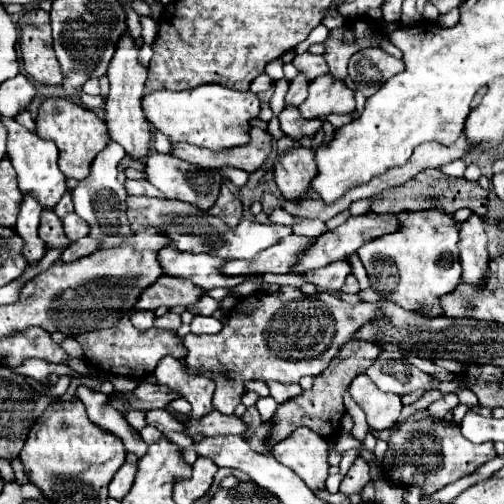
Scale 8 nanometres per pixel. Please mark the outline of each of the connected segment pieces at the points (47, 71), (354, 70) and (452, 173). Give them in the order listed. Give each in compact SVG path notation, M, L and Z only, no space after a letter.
M40 7L28 9L18 19L20 29L20 51L26 73L44 85L62 83L62 73L52 49L50 15Z
M364 49L362 53L354 53L348 65L348 75L364 97L374 95L378 87L402 71L404 63L384 49Z
M452 161L450 165L442 165L440 169L448 177L462 177L464 175L464 169L466 169L466 163L464 161Z

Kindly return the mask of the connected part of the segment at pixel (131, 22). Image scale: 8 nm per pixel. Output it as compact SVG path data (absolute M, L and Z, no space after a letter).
M128 11L128 21L126 21L126 25L128 25L128 33L130 33L130 37L132 39L140 39L140 17L134 13L134 11Z

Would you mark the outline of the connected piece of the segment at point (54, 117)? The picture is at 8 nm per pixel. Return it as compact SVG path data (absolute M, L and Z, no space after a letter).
M46 99L40 105L38 119L36 119L36 135L42 139L52 139L60 149L60 171L66 177L82 181L90 173L90 165L96 155L106 147L110 135L106 133L106 123L94 111L88 111L70 99Z

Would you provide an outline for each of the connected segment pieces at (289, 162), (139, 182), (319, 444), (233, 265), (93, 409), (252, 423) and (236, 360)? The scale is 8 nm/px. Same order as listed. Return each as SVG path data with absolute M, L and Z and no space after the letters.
M290 149L276 161L274 181L288 201L300 201L308 195L310 183L316 177L316 161L310 149Z
M136 179L136 181L126 181L126 191L128 191L128 195L146 195L146 197L160 197L160 199L164 199L162 197L162 193L156 189L156 187L152 187L146 179Z
M298 427L272 447L278 463L290 467L312 491L324 489L328 479L328 443L312 429Z
M288 235L280 243L264 249L258 253L252 261L228 261L222 271L226 275L250 275L250 273L288 273L296 261L298 255L308 251L316 237L304 237L304 235Z
M80 385L80 395L76 395L76 397L80 397L80 401L86 405L90 421L96 423L98 427L118 435L126 443L126 451L128 453L134 453L138 457L142 457L146 453L148 445L144 441L136 441L134 439L128 421L114 407L110 407L108 397L104 393L94 393L88 387Z
M256 405L248 407L248 409L246 409L246 413L242 415L242 419L246 419L246 421L248 421L248 429L246 429L246 437L250 437L250 435L252 435L252 431L254 431L254 429L256 429L258 425L262 425L262 421L260 421L260 413L258 413Z
M282 287L278 293L258 293L252 299L252 313L250 311L232 311L228 315L228 321L224 323L224 329L216 335L194 335L188 333L182 341L188 349L186 365L196 367L200 375L212 377L216 381L216 393L214 393L214 409L220 413L234 413L234 409L240 403L240 397L244 395L244 383L250 379L258 381L282 381L282 383L298 383L300 377L320 375L328 363L340 353L340 347L350 341L350 335L360 329L360 325L372 321L378 313L378 303L344 303L332 293L316 293L316 295L304 295L294 287Z

